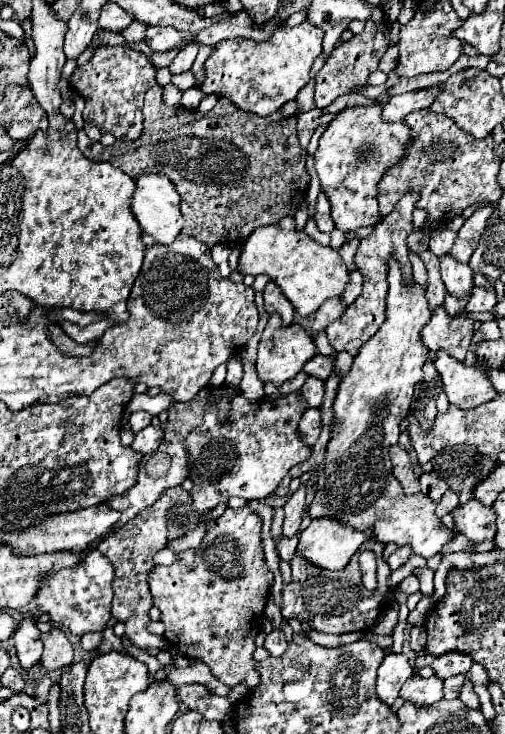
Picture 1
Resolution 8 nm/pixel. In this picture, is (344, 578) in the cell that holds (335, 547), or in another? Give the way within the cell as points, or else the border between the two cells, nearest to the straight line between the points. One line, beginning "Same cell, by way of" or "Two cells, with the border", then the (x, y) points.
Two cells, with the border (297, 552), (309, 563), (331, 571), (343, 569), (351, 560), (351, 557), (356, 556)

